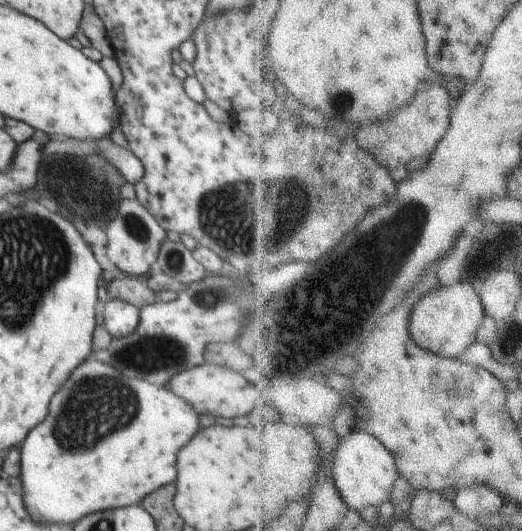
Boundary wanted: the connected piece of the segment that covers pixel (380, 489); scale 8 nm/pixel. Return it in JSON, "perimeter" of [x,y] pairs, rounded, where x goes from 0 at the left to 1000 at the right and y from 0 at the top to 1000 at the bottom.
{"perimeter":[[[682,806],[651,831],[642,879],[632,889],[644,898],[659,942],[674,960],[690,966],[701,955],[728,953],[751,944],[755,921],[770,898],[753,849],[722,821]]]}

